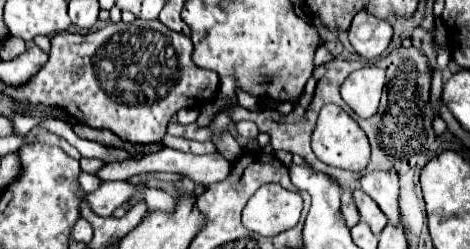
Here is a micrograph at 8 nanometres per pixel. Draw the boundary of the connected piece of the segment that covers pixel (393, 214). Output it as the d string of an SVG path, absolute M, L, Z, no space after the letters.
M393 168L389 172L383 172L383 170L367 172L367 176L359 178L359 188L377 202L377 206L389 218L391 224L399 224L401 188L399 188L399 174L393 172Z

